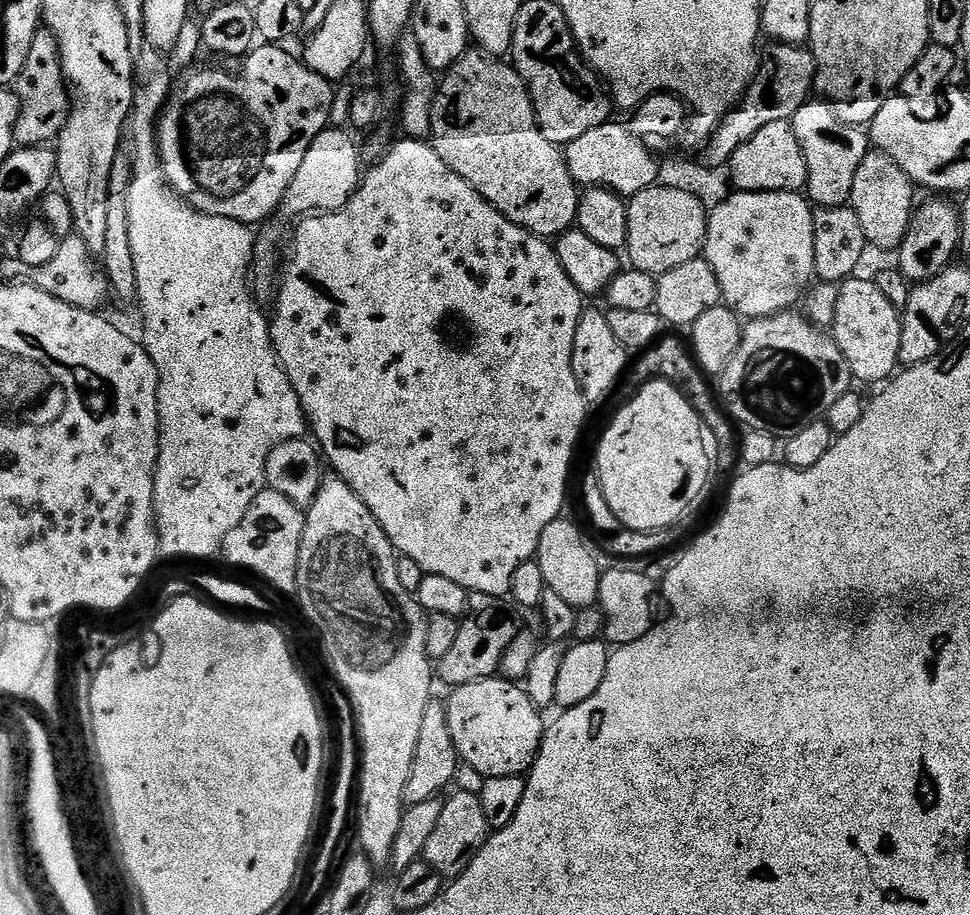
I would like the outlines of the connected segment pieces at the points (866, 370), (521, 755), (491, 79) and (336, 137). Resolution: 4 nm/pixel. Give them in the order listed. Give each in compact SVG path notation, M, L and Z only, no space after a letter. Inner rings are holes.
M849 278L839 285L830 335L835 340L838 350L842 350L842 358L846 358L853 381L860 383L861 380L864 384L879 385L887 381L900 364L902 312L886 299L882 290L878 290L875 279L860 279Z
M495 675L478 682L466 682L466 686L453 688L447 694L449 695L448 700L446 699L446 707L450 738L454 738L457 757L463 763L473 767L485 778L523 777L531 769L540 754L540 744L544 740L546 731L546 720L540 717L543 716L541 709L536 708L534 702L530 702L530 698L519 683Z
M469 50L439 77L439 88L433 102L430 143L438 150L438 158L458 174L490 206L494 206L510 222L522 226L535 236L555 238L575 225L581 189L570 174L561 145L550 142L540 132L536 111L524 79L511 63L483 50Z
M327 127L306 150L306 158L302 158L302 166L298 166L298 174L294 174L294 182L290 182L290 190L284 195L282 212L295 218L303 218L309 214L319 214L322 212L336 212L339 208L344 208L360 186L362 179L362 168L360 172L360 148L356 145L356 140L351 136L351 131L344 128Z

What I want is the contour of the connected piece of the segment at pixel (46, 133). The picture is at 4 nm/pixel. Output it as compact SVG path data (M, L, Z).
M38 30L34 34L34 42L30 42L30 54L26 54L26 66L22 66L14 81L14 91L20 99L16 144L22 148L51 145L66 126L70 111L68 86L60 65L60 47L52 32Z

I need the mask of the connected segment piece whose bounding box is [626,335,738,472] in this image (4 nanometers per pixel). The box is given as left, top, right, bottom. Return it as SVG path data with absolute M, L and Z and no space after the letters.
M665 335L657 340L652 347L646 348L639 353L637 360L640 361L637 364L635 361L631 365L630 371L626 376L626 384L628 380L632 390L639 390L644 385L651 384L655 379L667 380L669 384L676 385L684 393L685 398L692 403L692 409L700 415L703 427L710 433L711 439L712 436L716 439L716 448L714 444L715 467L728 472L735 464L738 464L738 436L736 438L735 434L732 433L733 425L730 423L729 417L722 411L713 389L712 392L708 389L707 382L709 383L709 381L706 379L705 373L701 372L699 364L696 363L693 353L686 347L685 341L683 344L678 337L667 336Z

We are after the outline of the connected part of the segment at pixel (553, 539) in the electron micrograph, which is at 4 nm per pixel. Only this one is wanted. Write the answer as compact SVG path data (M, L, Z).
M561 518L550 522L546 530L542 530L542 538L538 542L535 557L538 566L542 566L544 587L554 590L574 609L591 608L600 598L600 573L602 565L596 561L594 553L588 549L580 528L572 520Z

